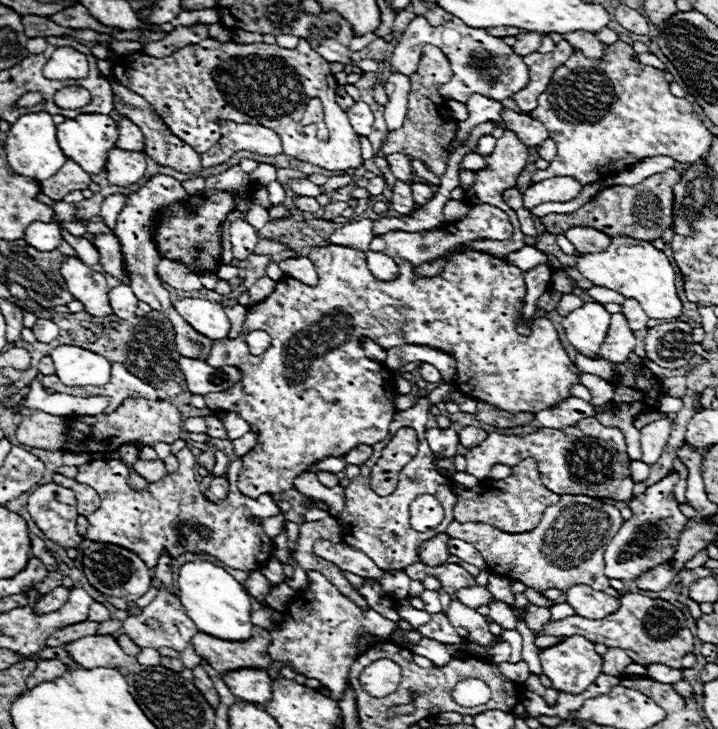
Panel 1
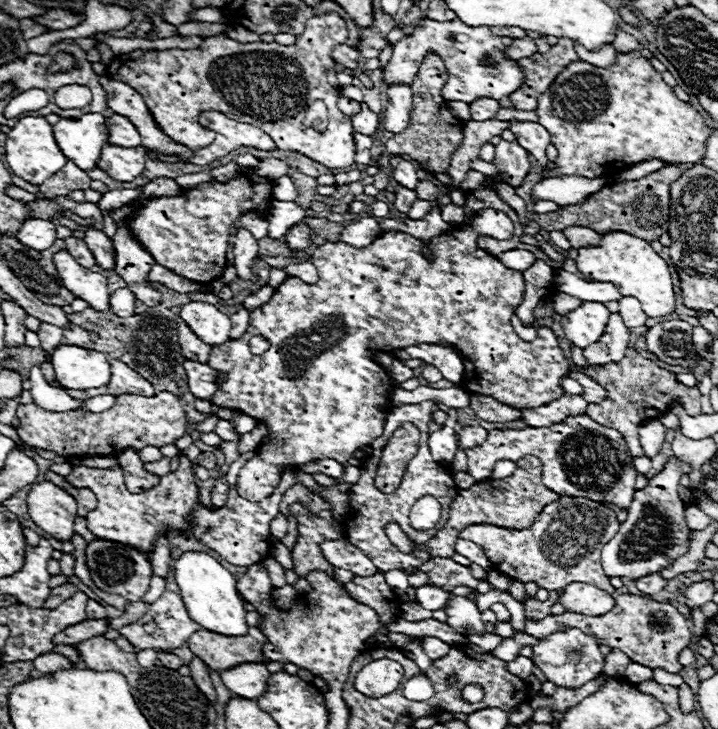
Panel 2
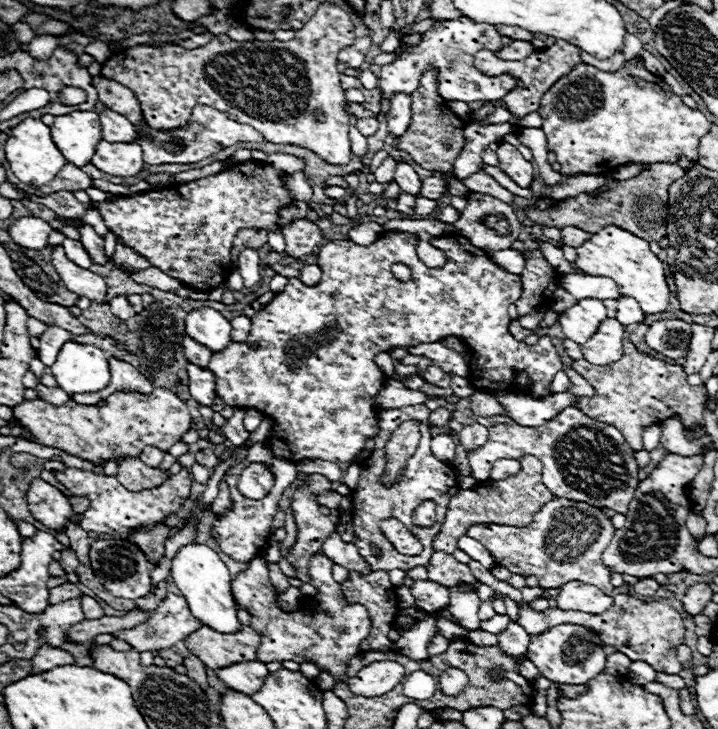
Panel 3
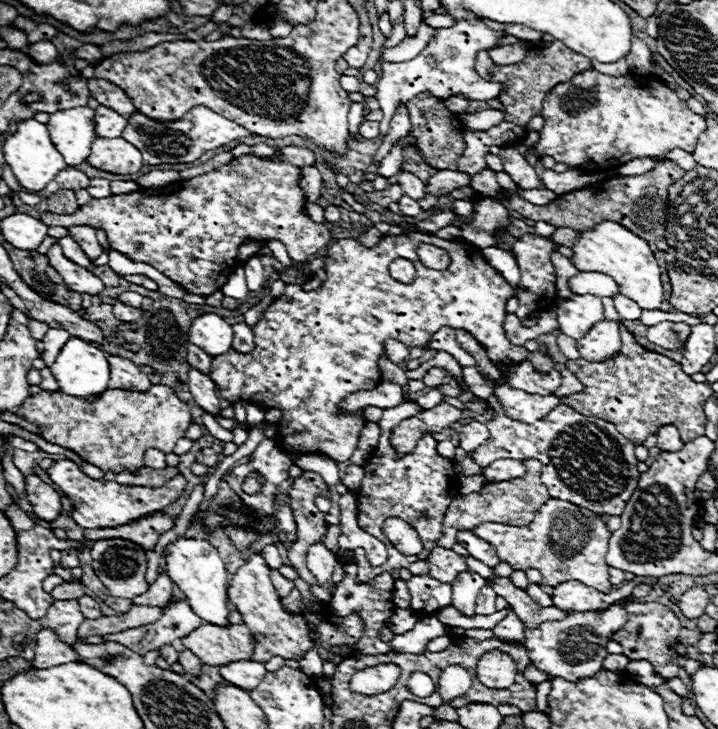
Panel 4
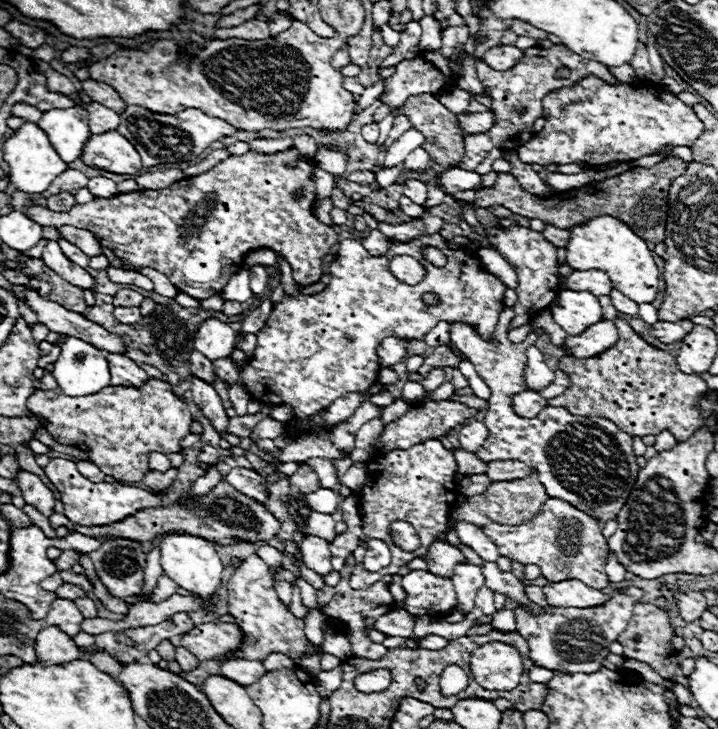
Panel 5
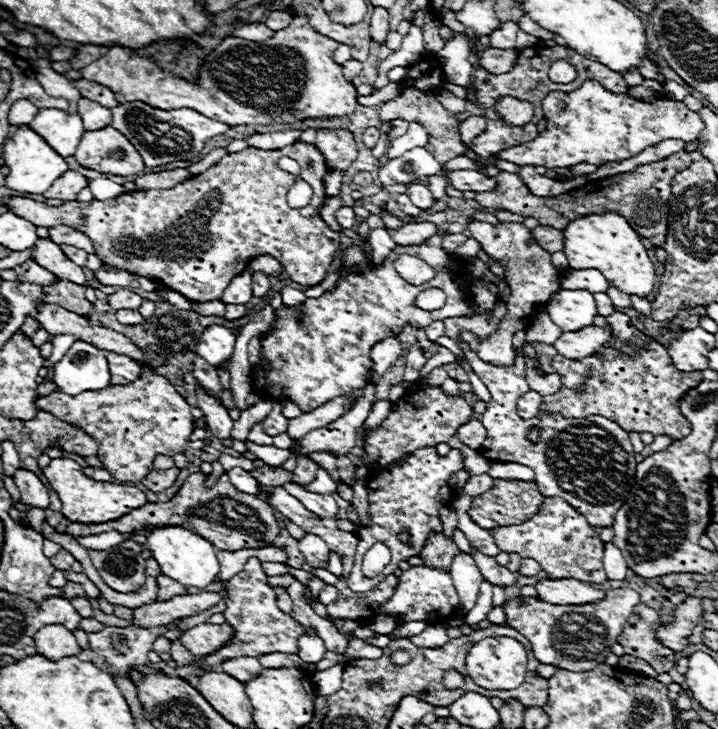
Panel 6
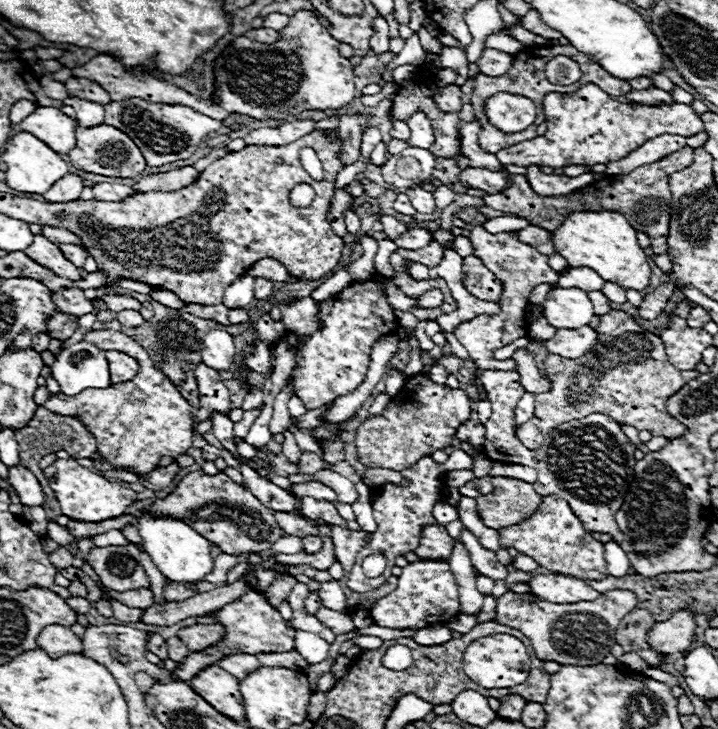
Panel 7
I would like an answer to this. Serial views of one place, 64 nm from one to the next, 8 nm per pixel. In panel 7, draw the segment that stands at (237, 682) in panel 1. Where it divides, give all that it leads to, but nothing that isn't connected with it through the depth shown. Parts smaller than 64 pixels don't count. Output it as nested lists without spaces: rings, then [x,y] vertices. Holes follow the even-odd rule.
[[[230,654],[230,656],[224,656],[218,664],[220,664],[220,668],[228,670],[236,678],[244,678],[260,666],[254,654]]]

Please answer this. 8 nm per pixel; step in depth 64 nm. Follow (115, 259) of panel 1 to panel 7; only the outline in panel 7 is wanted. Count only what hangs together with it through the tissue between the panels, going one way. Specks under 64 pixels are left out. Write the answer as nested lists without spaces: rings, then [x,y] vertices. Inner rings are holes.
[[[44,226],[42,228],[42,234],[44,234],[44,238],[48,238],[50,242],[56,242],[56,246],[60,246],[60,244],[66,244],[66,242],[72,242],[72,244],[78,244],[78,246],[82,246],[82,242],[72,234],[72,232],[68,232],[68,230],[64,230],[64,228],[52,228],[52,226]]]

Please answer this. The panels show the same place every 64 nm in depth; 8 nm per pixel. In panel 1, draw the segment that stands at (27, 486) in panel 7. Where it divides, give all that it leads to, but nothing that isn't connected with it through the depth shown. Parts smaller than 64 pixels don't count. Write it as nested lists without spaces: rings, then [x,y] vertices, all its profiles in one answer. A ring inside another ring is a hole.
[[[54,482],[40,484],[28,496],[28,512],[38,528],[62,548],[76,548],[84,538],[76,532],[76,498],[74,492]]]

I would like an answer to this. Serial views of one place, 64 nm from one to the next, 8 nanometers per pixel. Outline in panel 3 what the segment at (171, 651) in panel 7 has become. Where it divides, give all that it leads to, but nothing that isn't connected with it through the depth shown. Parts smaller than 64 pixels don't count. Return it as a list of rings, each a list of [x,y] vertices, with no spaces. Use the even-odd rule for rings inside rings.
[[[194,654],[186,656],[186,658],[182,660],[182,664],[186,666],[188,678],[192,678],[194,682],[198,682],[198,684],[202,686],[202,690],[206,690],[206,688],[208,688],[208,684],[206,684],[206,666],[204,666]]]

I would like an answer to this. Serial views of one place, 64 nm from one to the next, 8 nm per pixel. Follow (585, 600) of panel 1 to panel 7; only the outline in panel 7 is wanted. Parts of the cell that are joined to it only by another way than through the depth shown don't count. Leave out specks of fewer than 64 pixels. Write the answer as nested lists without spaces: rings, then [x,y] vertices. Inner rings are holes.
[[[534,574],[528,586],[534,596],[554,604],[594,600],[600,596],[600,592],[592,590],[584,580],[564,574]]]

